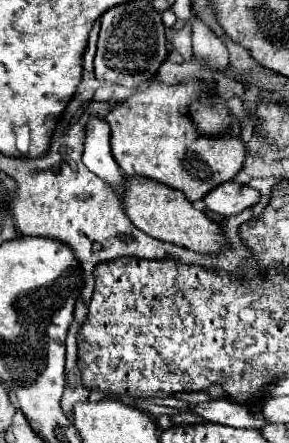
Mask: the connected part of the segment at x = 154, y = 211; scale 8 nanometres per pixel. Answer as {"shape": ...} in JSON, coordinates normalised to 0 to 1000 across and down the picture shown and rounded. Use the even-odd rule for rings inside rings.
{"shape":[[[433,397],[419,465],[439,492],[460,501],[460,510],[474,510],[481,519],[529,537],[723,573],[779,560],[779,537],[765,533],[758,506],[730,501],[709,488],[709,479],[668,470],[668,460],[640,447],[633,433],[599,429],[557,411],[536,411],[502,397]]]}

